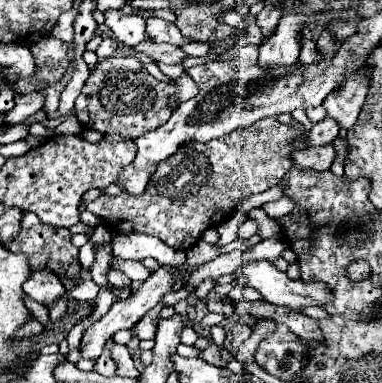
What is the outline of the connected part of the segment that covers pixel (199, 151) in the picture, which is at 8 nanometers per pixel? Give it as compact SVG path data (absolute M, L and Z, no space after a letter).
M262 119L246 129L236 129L222 139L214 139L210 143L194 143L178 149L176 157L170 157L170 161L162 161L162 165L158 165L158 173L150 177L150 185L146 187L146 193L142 193L142 197L126 197L126 193L112 197L102 193L94 201L90 201L86 209L96 217L100 217L110 231L156 235L164 239L164 243L170 245L172 249L186 251L194 243L198 243L198 239L208 227L216 227L226 217L230 217L236 211L238 201L278 185L282 175L294 165L292 153L308 147L304 135L306 129L296 119L292 119L286 125L280 123L278 119Z

